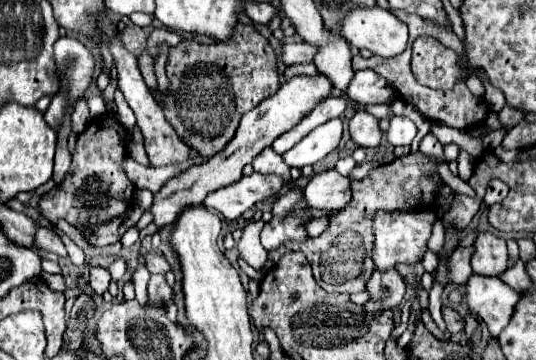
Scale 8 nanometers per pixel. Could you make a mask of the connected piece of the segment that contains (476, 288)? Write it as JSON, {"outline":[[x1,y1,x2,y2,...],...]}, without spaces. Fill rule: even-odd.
{"outline":[[474,273,466,281,464,299,468,309,486,321,490,333,498,337,514,311,514,303,520,299,520,293,506,287,500,277,482,277]]}

